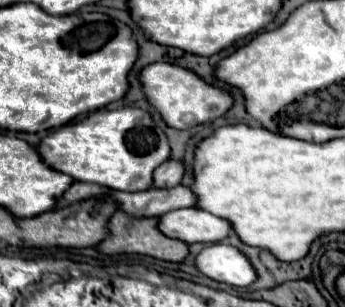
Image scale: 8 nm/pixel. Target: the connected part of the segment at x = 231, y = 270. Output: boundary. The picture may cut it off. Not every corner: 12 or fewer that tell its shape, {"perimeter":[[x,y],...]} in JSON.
{"perimeter":[[206,245],[194,257],[200,275],[248,287],[254,267],[238,249]]}

